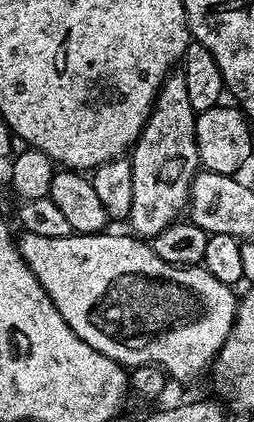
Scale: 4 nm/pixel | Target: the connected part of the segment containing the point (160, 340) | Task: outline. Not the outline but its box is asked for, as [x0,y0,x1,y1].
[16,230,238,380]

